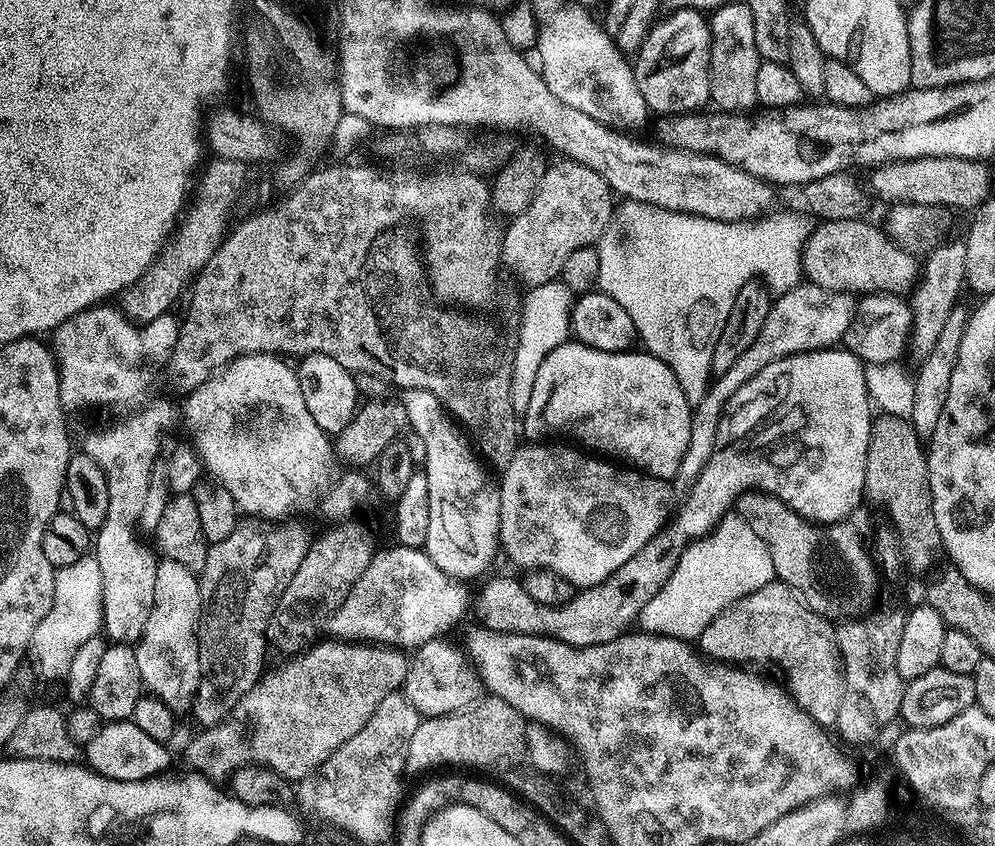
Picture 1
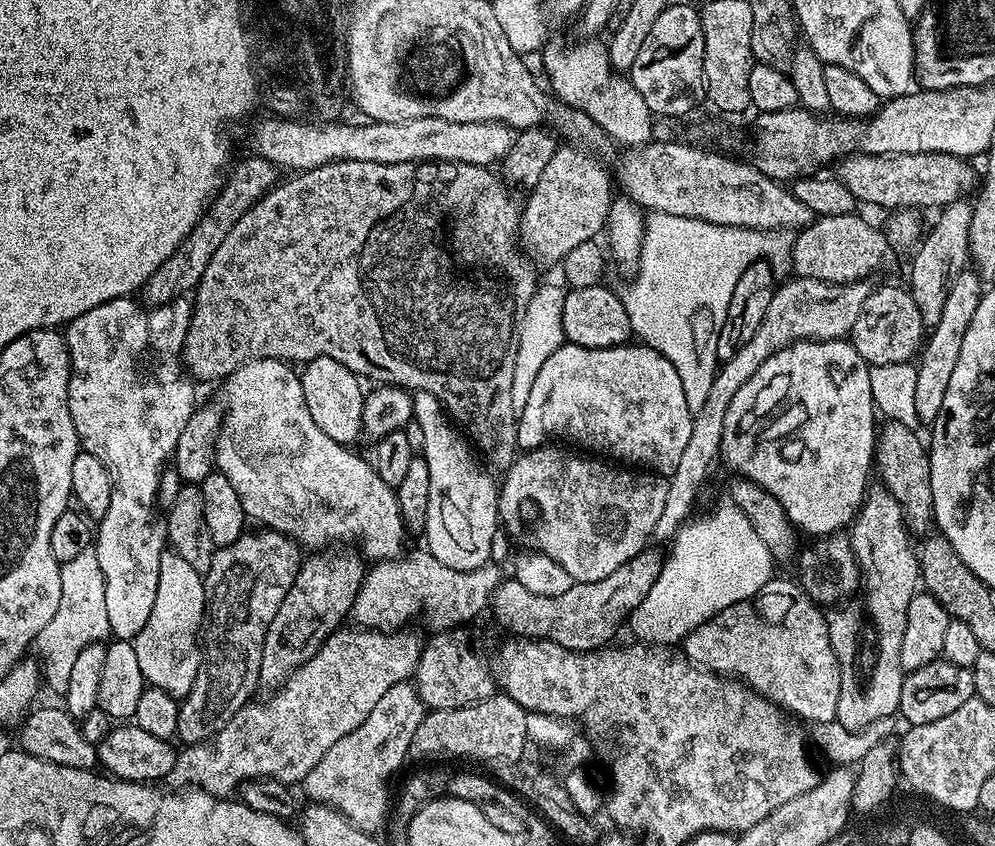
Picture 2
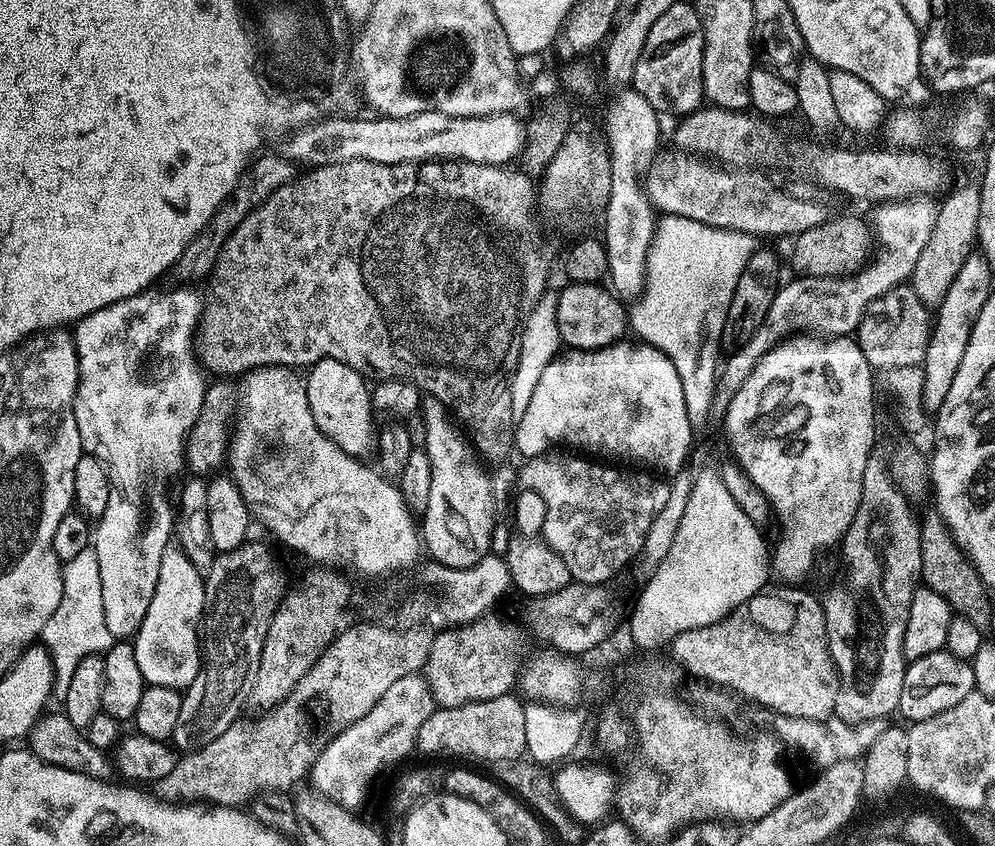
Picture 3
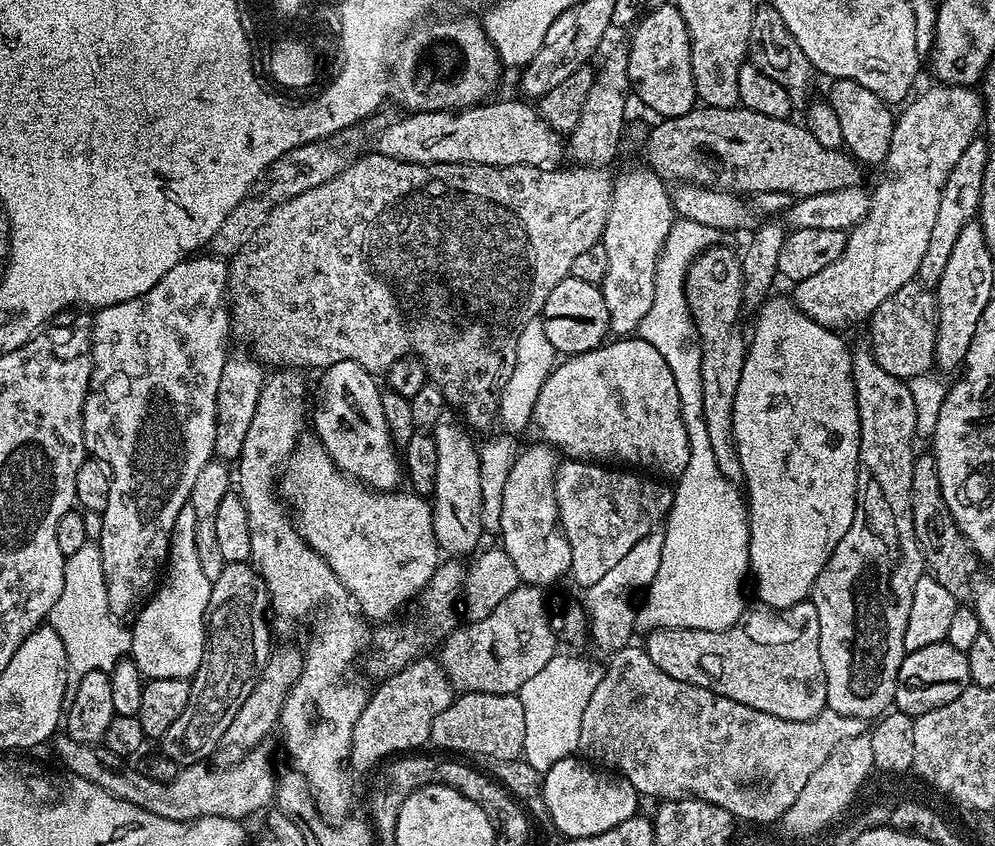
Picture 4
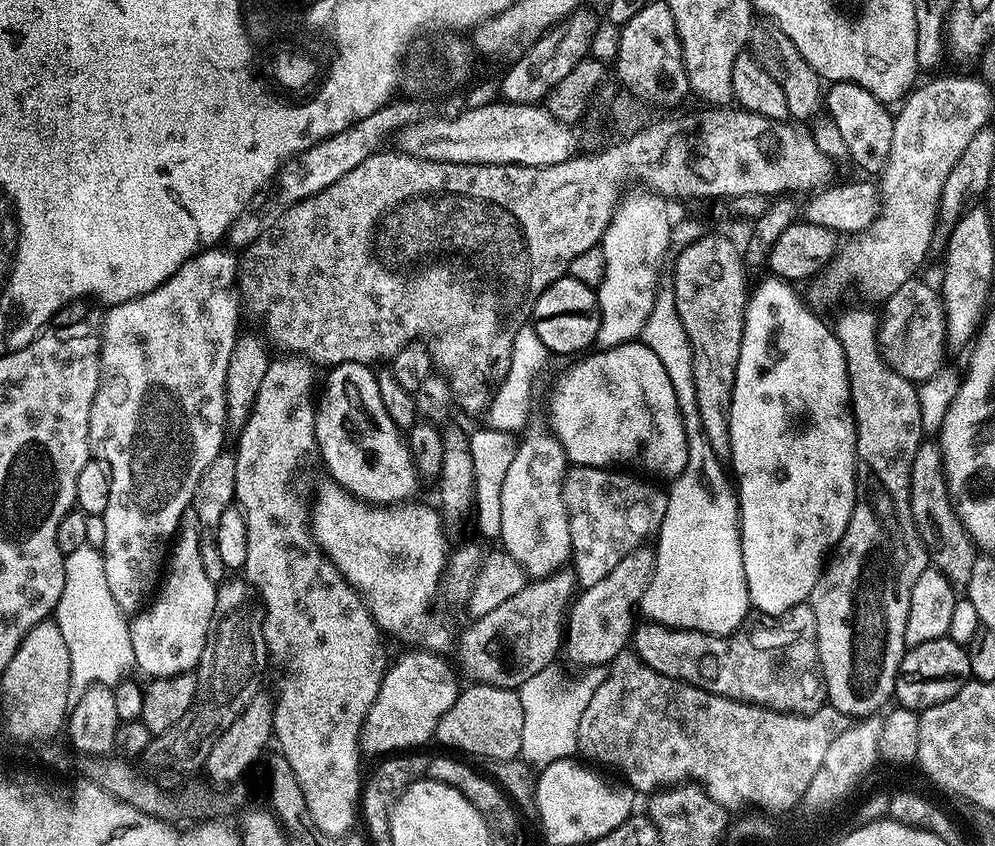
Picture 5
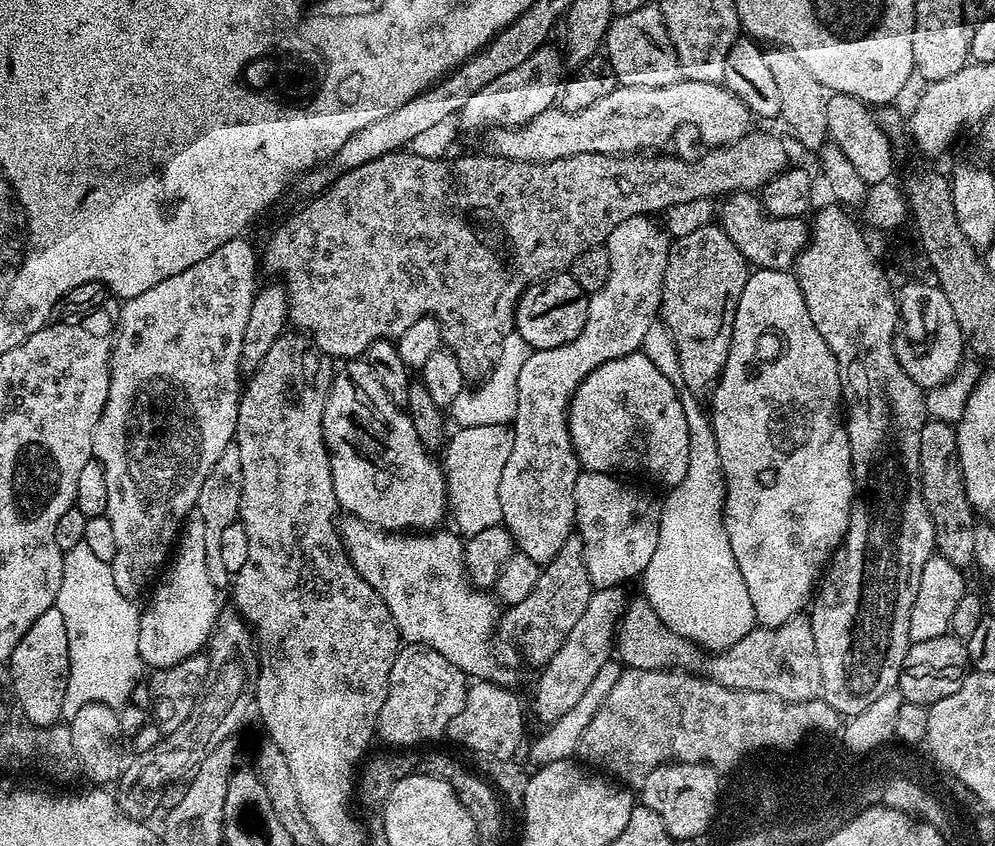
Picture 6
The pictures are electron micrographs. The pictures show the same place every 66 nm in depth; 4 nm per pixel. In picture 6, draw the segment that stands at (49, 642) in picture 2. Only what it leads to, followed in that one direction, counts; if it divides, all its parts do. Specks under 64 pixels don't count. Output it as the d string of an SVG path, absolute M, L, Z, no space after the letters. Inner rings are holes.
M84 543L74 546L74 550L64 553L64 565L62 566L62 586L58 590L58 598L56 599L55 608L62 610L62 619L66 622L66 638L70 642L70 670L68 671L68 685L66 686L66 698L62 702L62 717L65 721L71 722L74 714L78 714L78 710L82 710L82 706L87 704L105 704L114 709L121 709L132 699L132 691L135 686L141 683L143 672L146 672L144 659L138 654L138 630L140 629L140 613L139 607L135 608L133 597L124 596L122 590L118 590L118 586L114 586L114 574L112 573L112 565L96 557Z

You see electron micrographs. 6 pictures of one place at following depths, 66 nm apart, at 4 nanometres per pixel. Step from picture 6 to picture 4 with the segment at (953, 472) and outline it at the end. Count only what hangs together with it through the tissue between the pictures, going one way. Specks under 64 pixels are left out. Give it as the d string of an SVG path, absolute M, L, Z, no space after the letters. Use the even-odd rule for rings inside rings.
M917 455L912 461L912 521L918 546L924 555L924 567L958 602L972 595L972 582L978 575L978 557L968 539L958 530L946 498L942 498L942 482L938 482L938 462L935 455Z

